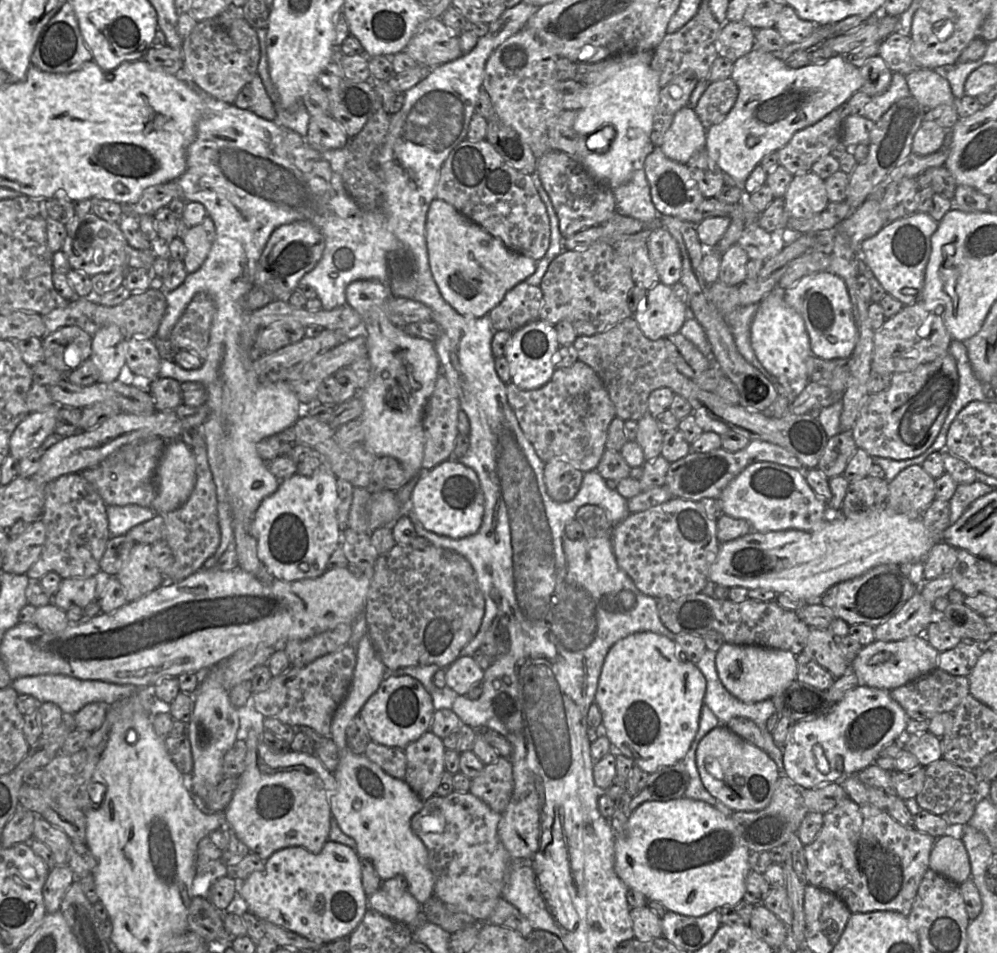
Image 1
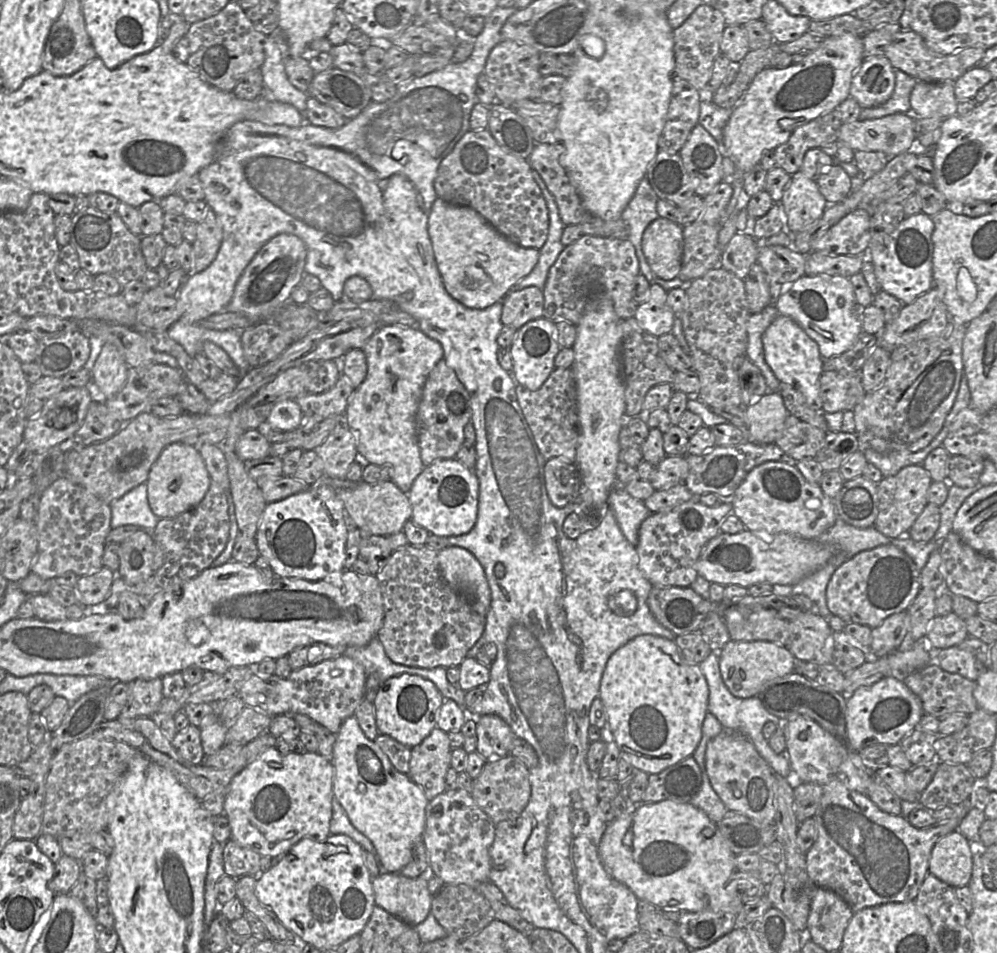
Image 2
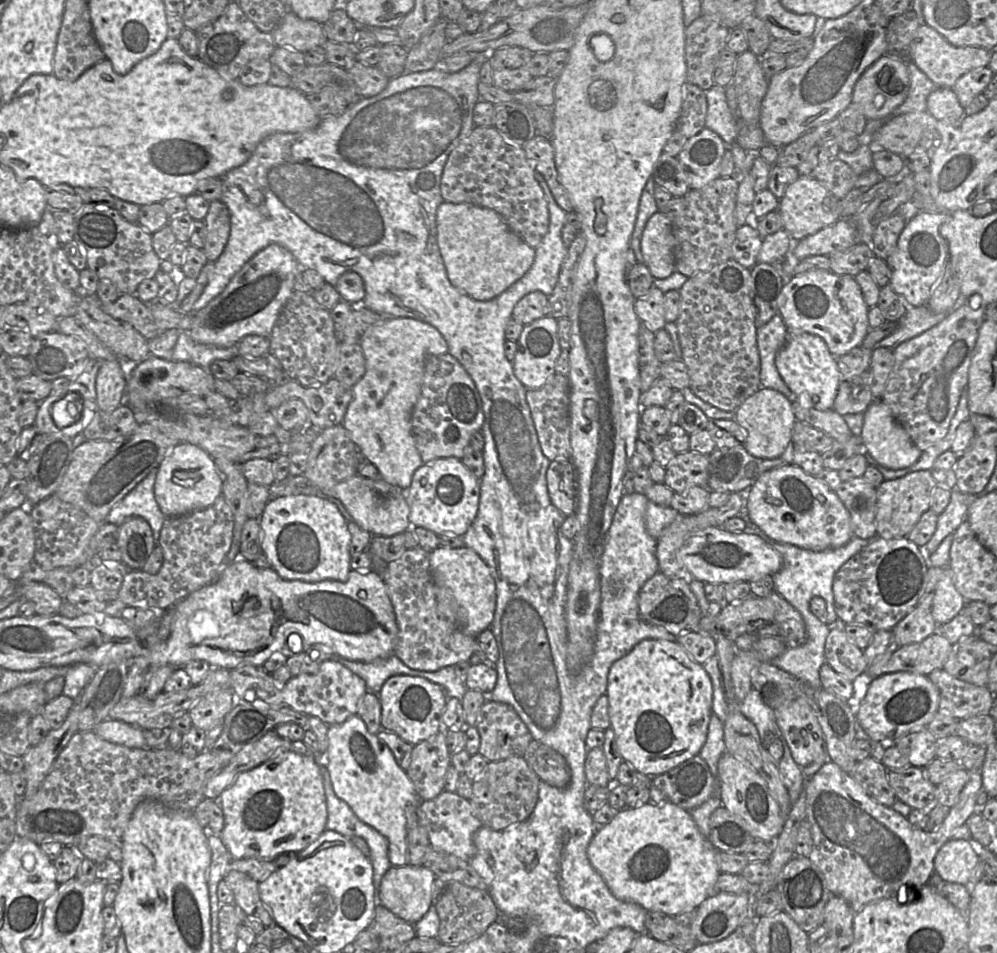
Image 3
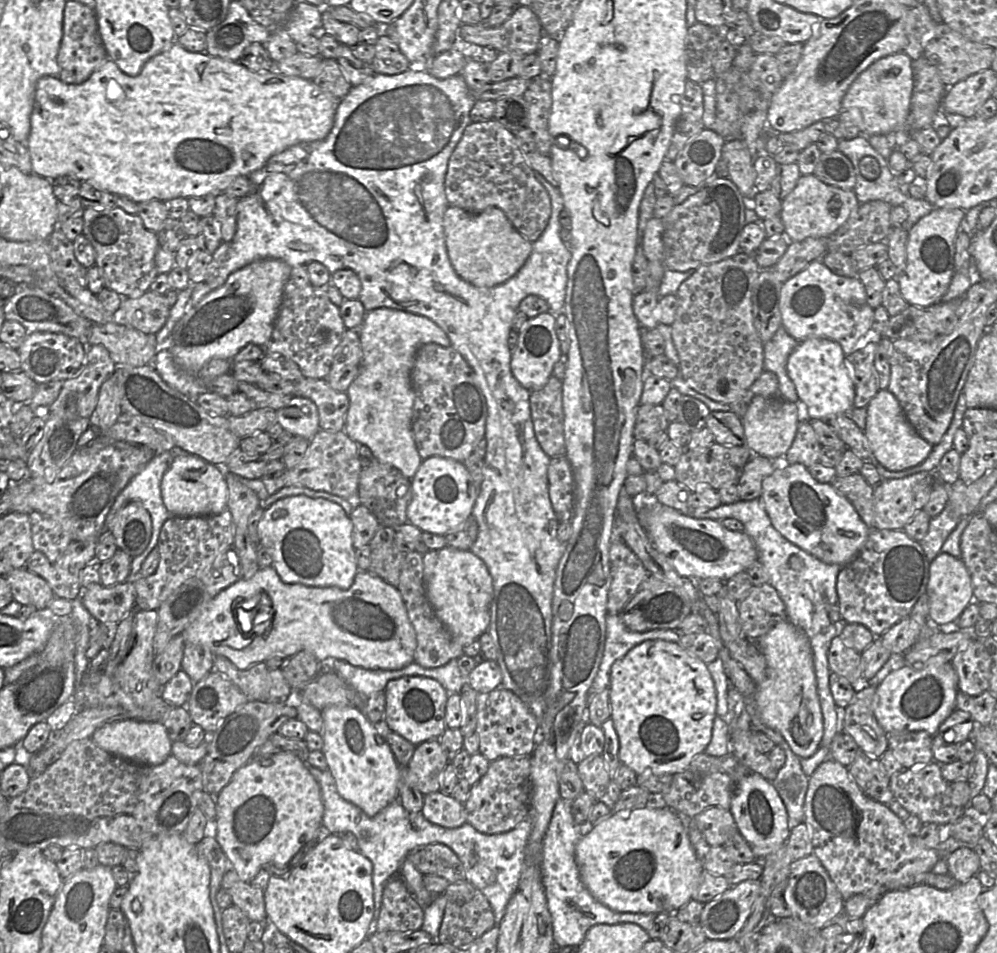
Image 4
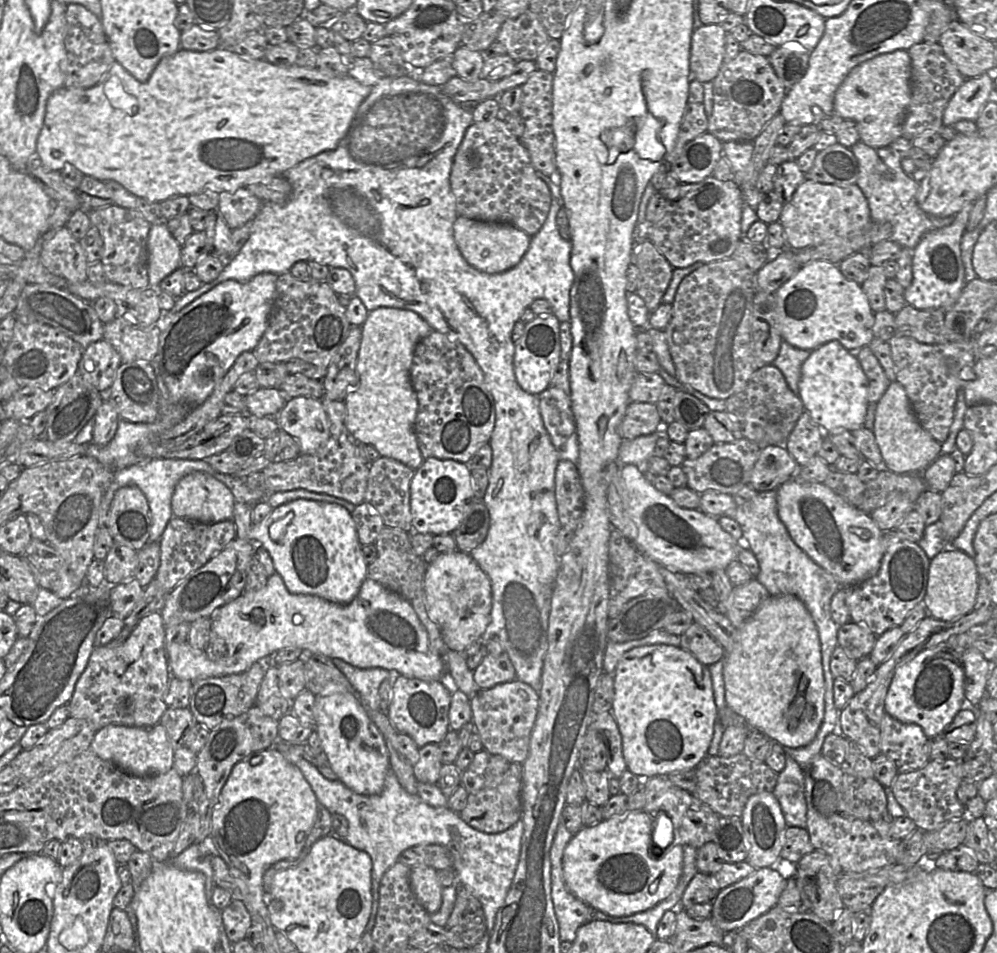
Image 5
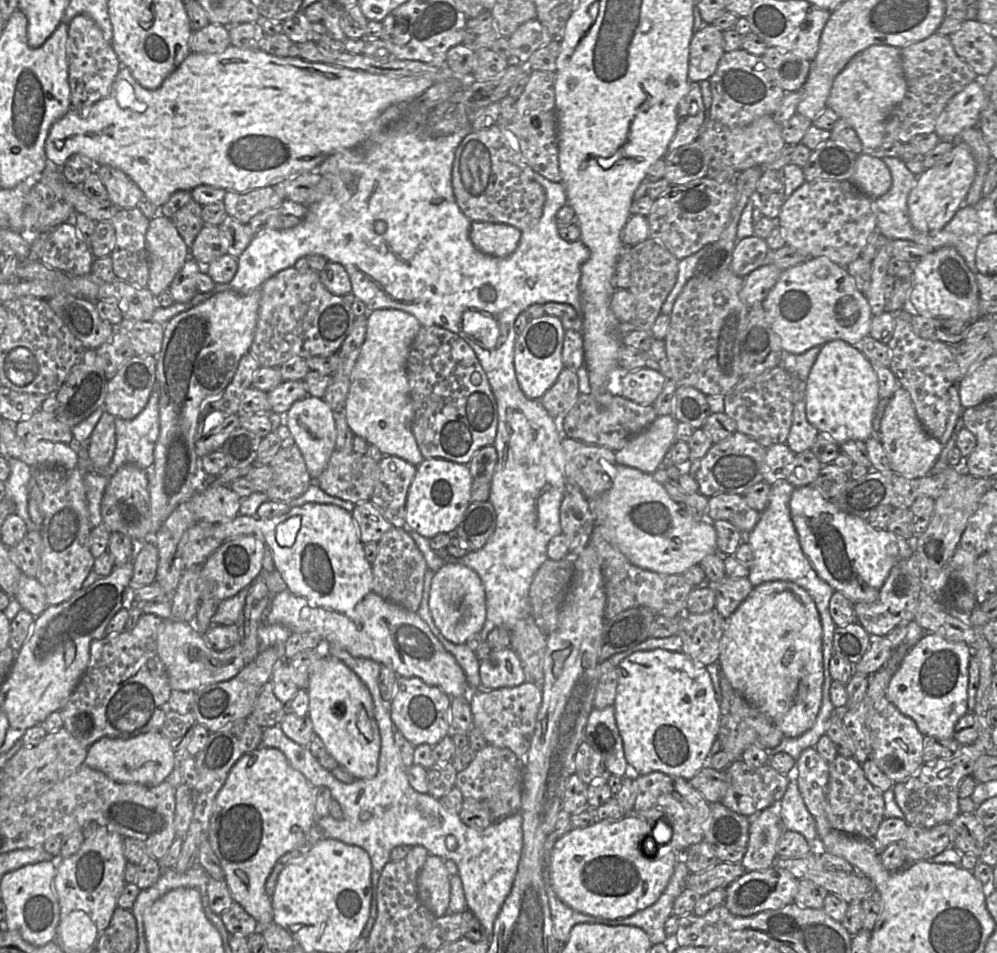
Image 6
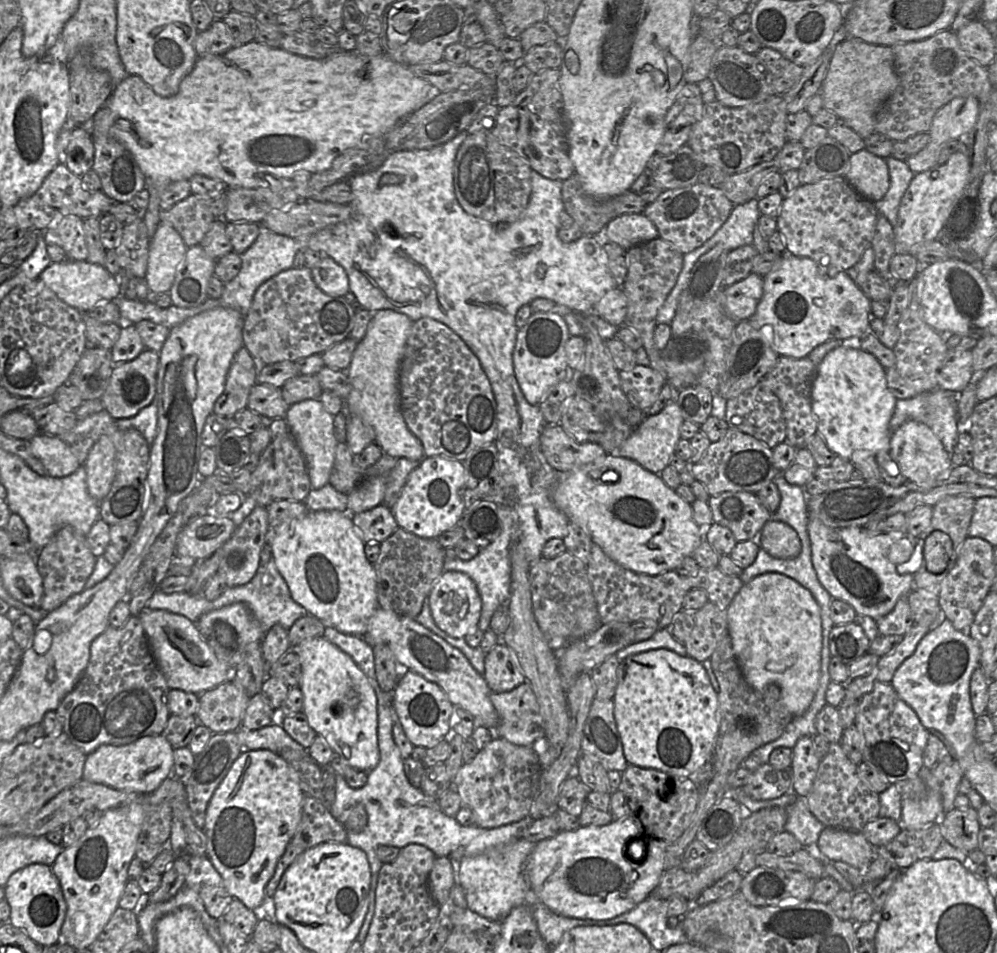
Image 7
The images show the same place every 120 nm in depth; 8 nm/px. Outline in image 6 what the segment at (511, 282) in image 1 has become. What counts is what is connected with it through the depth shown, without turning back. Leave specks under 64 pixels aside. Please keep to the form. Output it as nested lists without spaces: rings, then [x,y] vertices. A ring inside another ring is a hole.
[[[472,222],[469,236],[480,252],[505,258],[518,247],[521,231],[512,225],[503,223]]]

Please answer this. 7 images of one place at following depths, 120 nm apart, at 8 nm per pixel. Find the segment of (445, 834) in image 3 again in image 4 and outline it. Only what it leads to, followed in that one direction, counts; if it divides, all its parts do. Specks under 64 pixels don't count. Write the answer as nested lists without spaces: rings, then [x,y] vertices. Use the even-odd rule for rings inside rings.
[[[440,791],[424,796],[422,814],[430,823],[444,828],[458,828],[467,823],[464,804]]]

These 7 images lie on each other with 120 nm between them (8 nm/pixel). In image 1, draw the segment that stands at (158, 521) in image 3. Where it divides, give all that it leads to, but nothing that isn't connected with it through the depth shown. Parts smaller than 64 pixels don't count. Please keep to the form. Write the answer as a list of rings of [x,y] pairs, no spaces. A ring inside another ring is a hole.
[[[137,504],[110,505],[106,508],[110,538],[125,535],[134,526],[153,519],[157,513],[153,508]]]

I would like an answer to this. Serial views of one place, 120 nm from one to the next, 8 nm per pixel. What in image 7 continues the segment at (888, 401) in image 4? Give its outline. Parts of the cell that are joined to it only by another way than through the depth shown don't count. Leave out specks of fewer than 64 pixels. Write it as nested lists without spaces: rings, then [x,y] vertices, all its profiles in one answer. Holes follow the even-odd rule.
[[[908,420],[891,434],[891,455],[897,460],[907,481],[932,488],[944,481],[953,467],[950,454],[936,434],[924,423]]]

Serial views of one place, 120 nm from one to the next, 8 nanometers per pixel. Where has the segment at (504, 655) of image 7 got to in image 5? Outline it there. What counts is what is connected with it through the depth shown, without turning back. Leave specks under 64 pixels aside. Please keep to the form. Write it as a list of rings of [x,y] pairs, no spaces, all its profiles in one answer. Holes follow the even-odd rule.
[[[503,652],[499,657],[486,655],[473,671],[473,677],[481,689],[490,689],[515,680],[516,672],[509,656]]]

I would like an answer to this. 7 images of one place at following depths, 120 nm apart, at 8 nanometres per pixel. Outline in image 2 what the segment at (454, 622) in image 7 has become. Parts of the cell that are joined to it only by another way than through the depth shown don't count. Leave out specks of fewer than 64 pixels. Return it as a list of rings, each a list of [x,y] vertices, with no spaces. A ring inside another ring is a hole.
[[[449,545],[438,551],[437,559],[446,582],[468,599],[476,613],[486,617],[491,593],[479,561],[468,550]]]

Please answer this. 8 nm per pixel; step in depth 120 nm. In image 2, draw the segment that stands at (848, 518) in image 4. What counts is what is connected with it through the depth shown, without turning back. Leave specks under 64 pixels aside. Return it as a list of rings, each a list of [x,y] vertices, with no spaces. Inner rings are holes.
[[[768,461],[753,468],[731,497],[731,503],[732,513],[742,521],[745,528],[752,532],[762,532],[763,535],[789,533],[817,540],[838,519],[834,500],[823,493],[820,484],[808,482],[796,466],[780,461]]]

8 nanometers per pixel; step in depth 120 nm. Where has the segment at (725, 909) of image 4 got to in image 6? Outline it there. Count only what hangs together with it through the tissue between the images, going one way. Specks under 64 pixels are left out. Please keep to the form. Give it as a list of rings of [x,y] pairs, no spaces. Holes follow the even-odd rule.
[[[781,868],[745,872],[726,888],[724,905],[733,915],[740,917],[776,910],[794,902],[798,881],[790,872]]]

